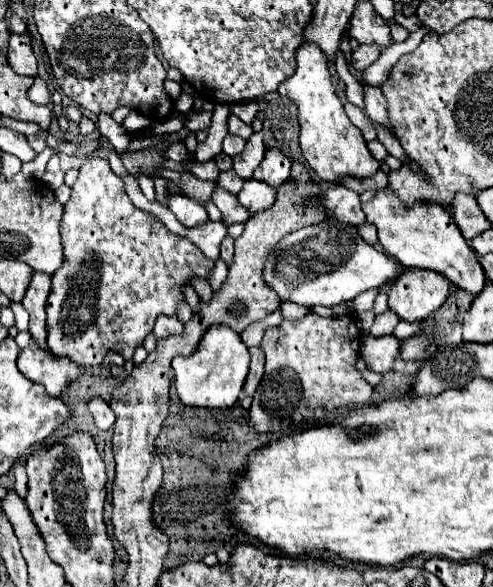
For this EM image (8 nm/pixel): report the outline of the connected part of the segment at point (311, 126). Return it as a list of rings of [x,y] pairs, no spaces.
[[[302,44],[296,52],[296,72],[284,80],[278,88],[280,96],[288,96],[298,106],[298,120],[300,120],[300,150],[306,158],[308,166],[318,174],[322,182],[338,184],[344,176],[354,178],[368,178],[378,168],[380,162],[372,158],[370,150],[366,148],[366,140],[362,132],[348,120],[342,102],[336,96],[328,62],[322,52],[314,44]]]

